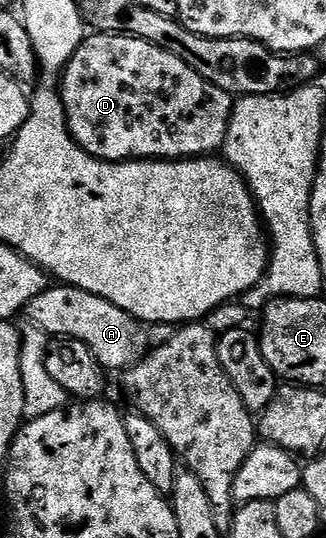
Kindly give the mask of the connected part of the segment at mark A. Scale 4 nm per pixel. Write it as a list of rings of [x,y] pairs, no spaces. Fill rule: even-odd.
[[[66,286],[58,290],[60,292],[48,290],[37,294],[37,298],[33,298],[26,306],[26,315],[31,315],[30,323],[40,332],[51,338],[85,342],[108,373],[122,373],[143,359],[145,332],[140,321],[132,318],[125,310],[113,306],[113,302],[97,298],[97,294],[89,294],[80,288]]]

